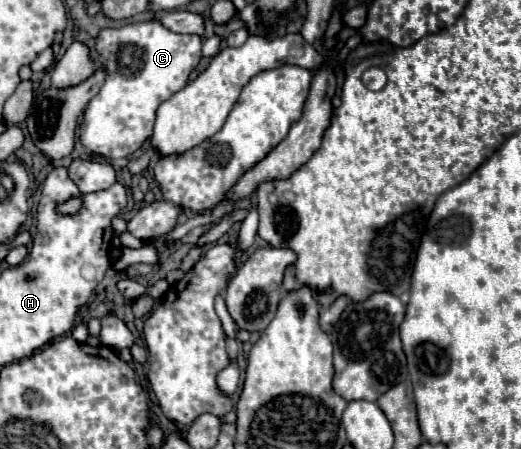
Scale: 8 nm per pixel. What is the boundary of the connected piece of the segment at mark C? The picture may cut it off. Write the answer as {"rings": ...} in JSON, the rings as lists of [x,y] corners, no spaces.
{"rings":[[[152,17],[148,21],[128,23],[122,27],[104,27],[96,35],[96,51],[100,55],[100,63],[106,71],[106,79],[102,89],[96,97],[88,103],[88,109],[84,111],[84,121],[80,127],[80,141],[86,149],[94,151],[100,157],[128,157],[134,151],[142,147],[146,139],[152,135],[156,109],[160,103],[164,103],[168,97],[172,97],[176,91],[180,91],[188,83],[188,75],[194,71],[194,67],[202,59],[202,39],[196,35],[182,35],[174,33],[168,27],[160,23],[158,17]]]}

